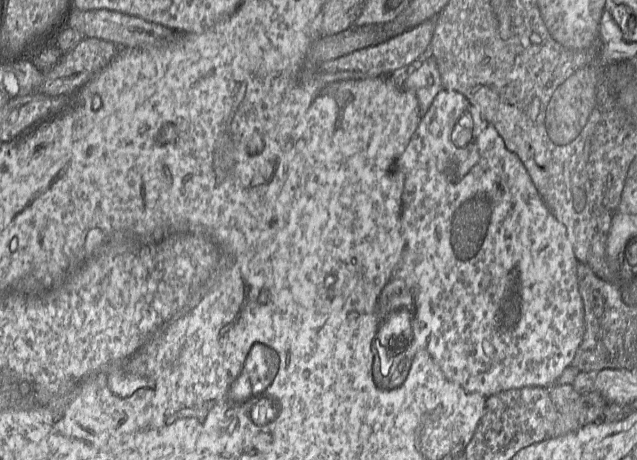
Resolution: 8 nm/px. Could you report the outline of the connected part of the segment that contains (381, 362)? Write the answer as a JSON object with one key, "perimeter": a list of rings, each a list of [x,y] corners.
{"perimeter":[[[399,340],[387,342],[387,345],[375,345],[373,378],[380,389],[391,390],[400,387],[406,380],[415,349],[403,350]]]}

